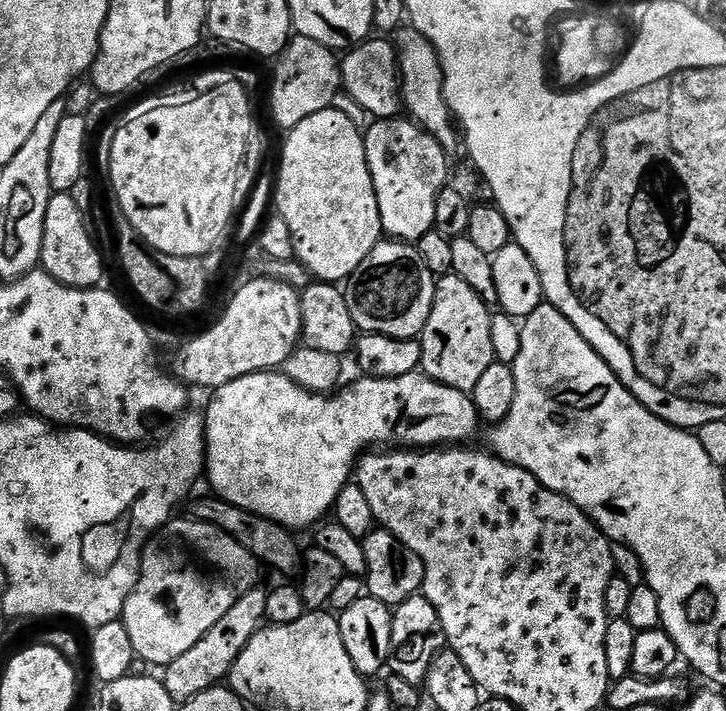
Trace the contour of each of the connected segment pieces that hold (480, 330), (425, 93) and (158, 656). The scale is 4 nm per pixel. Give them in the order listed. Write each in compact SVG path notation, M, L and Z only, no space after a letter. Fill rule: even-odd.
M451 274L439 277L430 318L426 318L424 331L418 337L422 350L420 368L424 375L442 382L445 389L472 393L486 369L497 363L491 337L493 315L489 304L478 298L462 278Z
M411 26L401 27L395 33L394 43L396 59L400 61L400 94L407 115L429 132L448 154L461 151L462 140L444 97L444 71L434 46L418 29Z
M173 519L149 540L140 559L140 577L130 598L126 598L122 622L137 657L148 664L167 666L174 662L174 658L186 654L186 650L190 650L190 646L194 646L194 642L198 642L198 638L202 638L202 634L206 634L206 630L210 630L210 626L214 626L214 622L242 598L242 594L257 587L259 580L256 579L262 573L256 557L233 536L201 520L187 519Z

